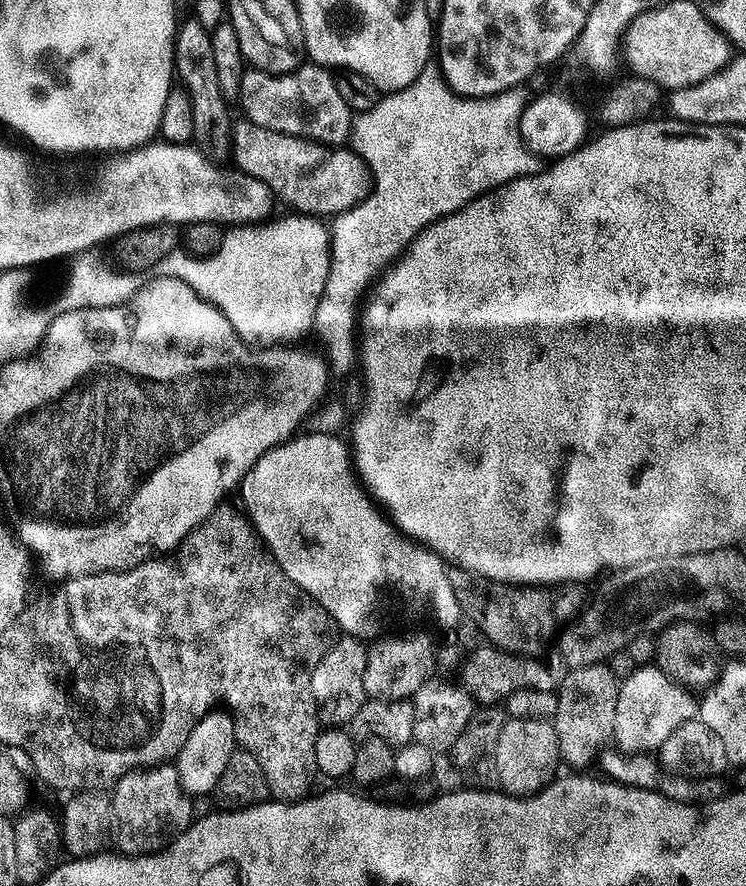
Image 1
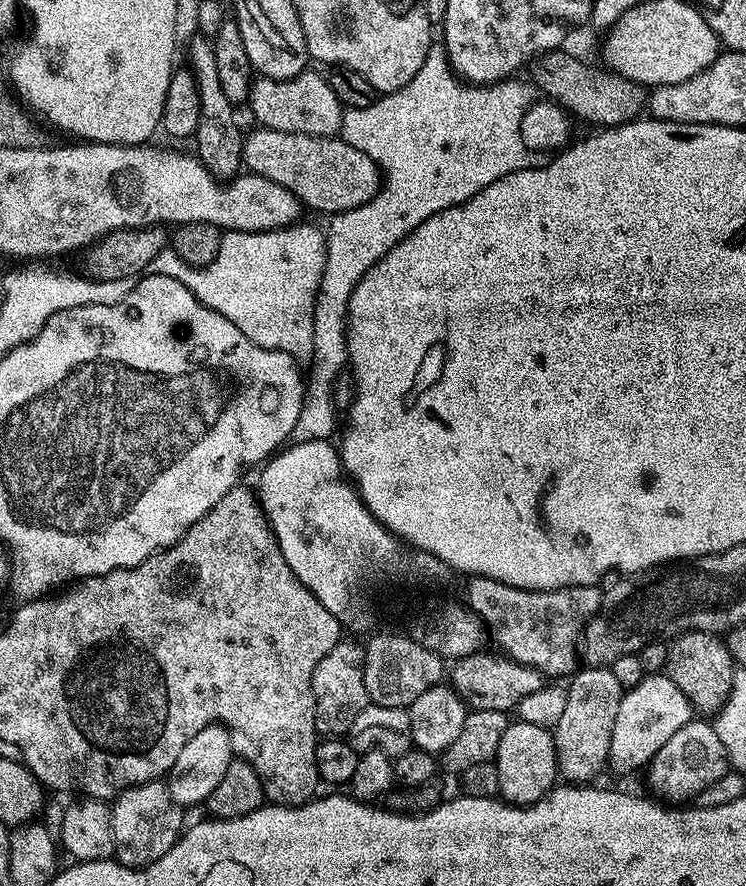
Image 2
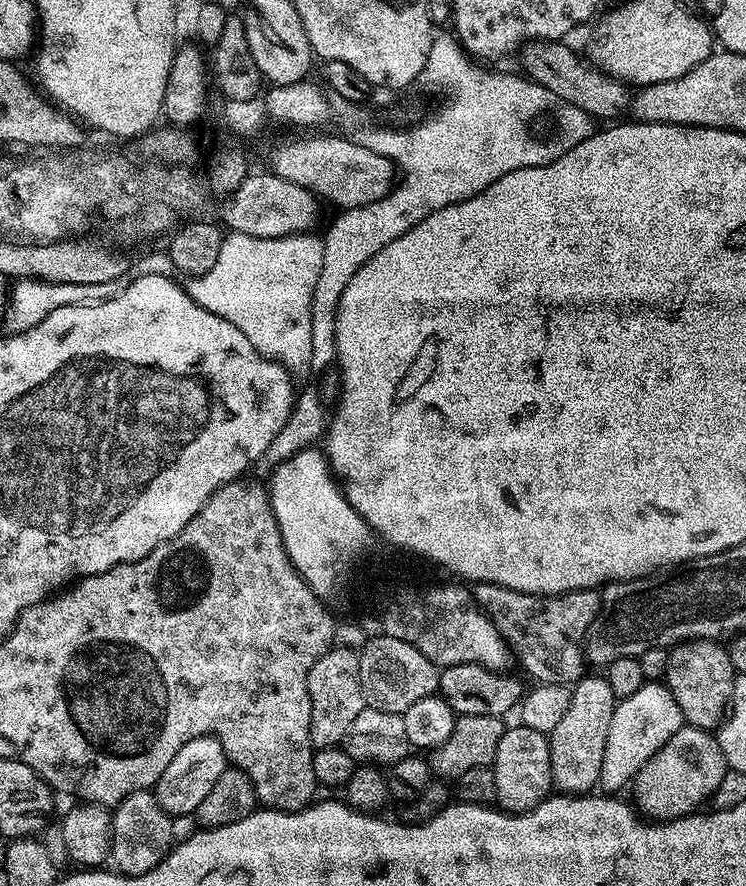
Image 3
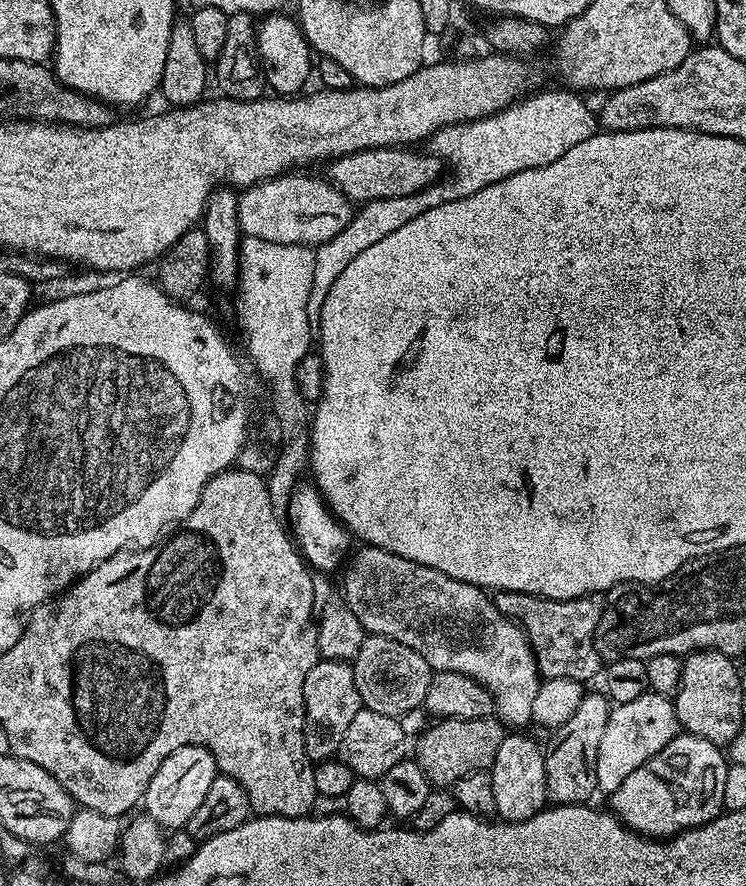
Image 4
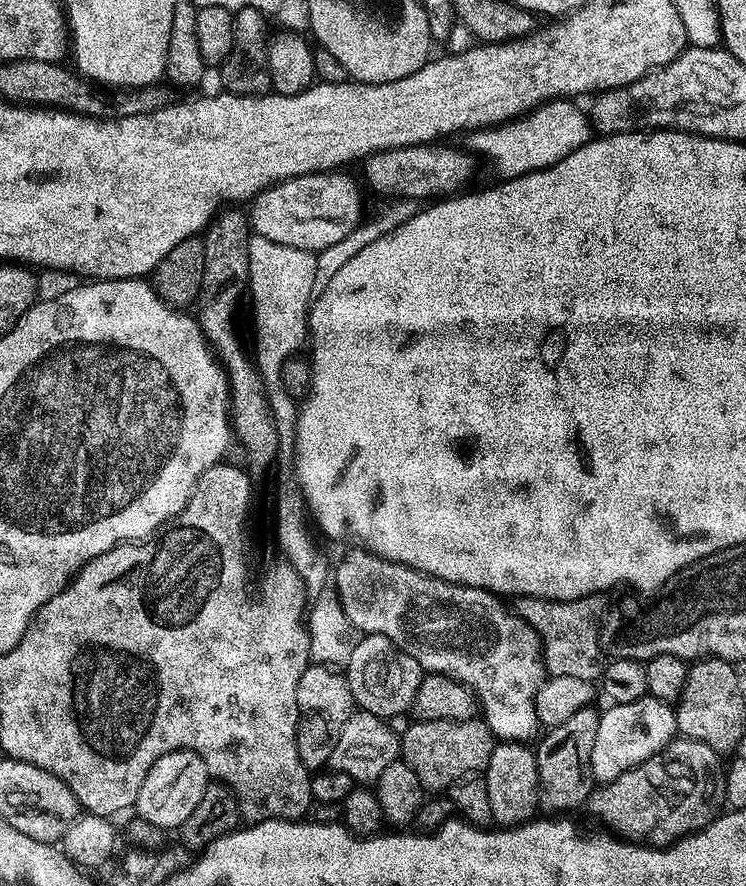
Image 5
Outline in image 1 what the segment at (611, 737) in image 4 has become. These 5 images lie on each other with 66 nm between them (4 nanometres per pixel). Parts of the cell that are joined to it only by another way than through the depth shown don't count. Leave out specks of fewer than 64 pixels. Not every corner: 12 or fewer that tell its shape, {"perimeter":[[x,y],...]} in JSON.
{"perimeter":[[661,668],[620,680],[614,740],[655,753],[698,700]]}

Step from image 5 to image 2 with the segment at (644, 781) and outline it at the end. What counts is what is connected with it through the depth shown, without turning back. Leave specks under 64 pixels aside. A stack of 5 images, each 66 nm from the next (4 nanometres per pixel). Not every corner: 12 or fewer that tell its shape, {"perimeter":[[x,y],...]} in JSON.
{"perimeter":[[694,718],[646,765],[668,802],[730,770],[715,727]]}

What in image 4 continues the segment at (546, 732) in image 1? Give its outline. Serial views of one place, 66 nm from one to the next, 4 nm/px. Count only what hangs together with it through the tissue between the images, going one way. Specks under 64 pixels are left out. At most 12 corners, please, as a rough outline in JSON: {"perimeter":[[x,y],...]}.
{"perimeter":[[505,735],[490,769],[496,816],[510,824],[549,803],[544,749]]}

